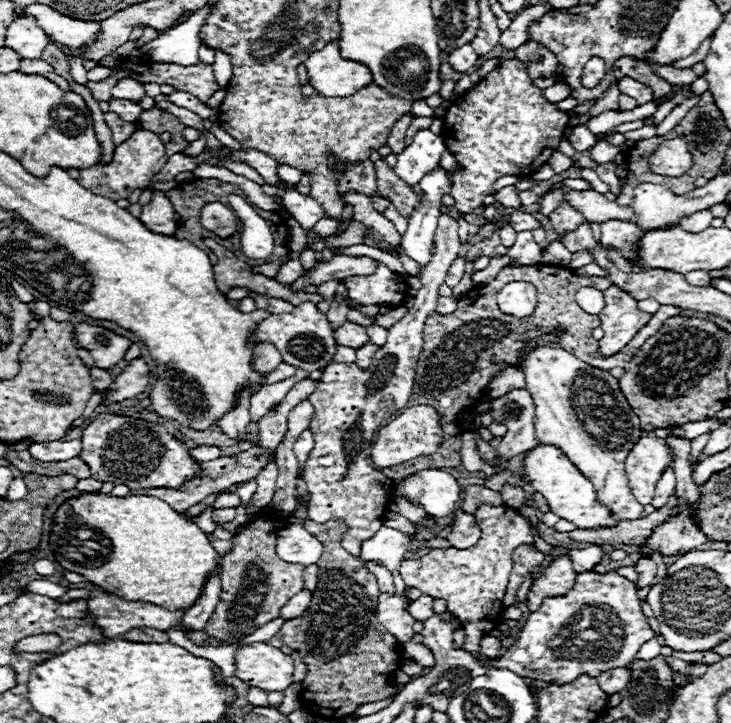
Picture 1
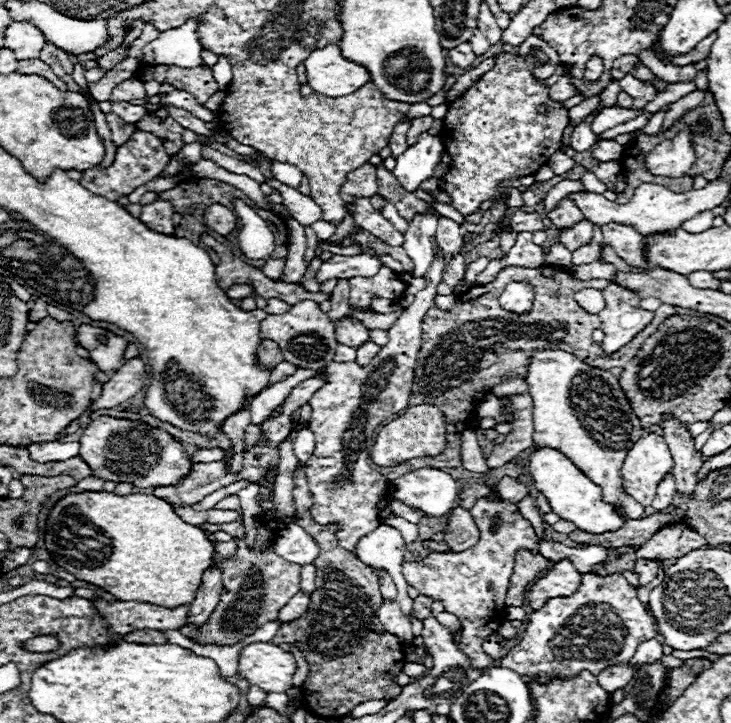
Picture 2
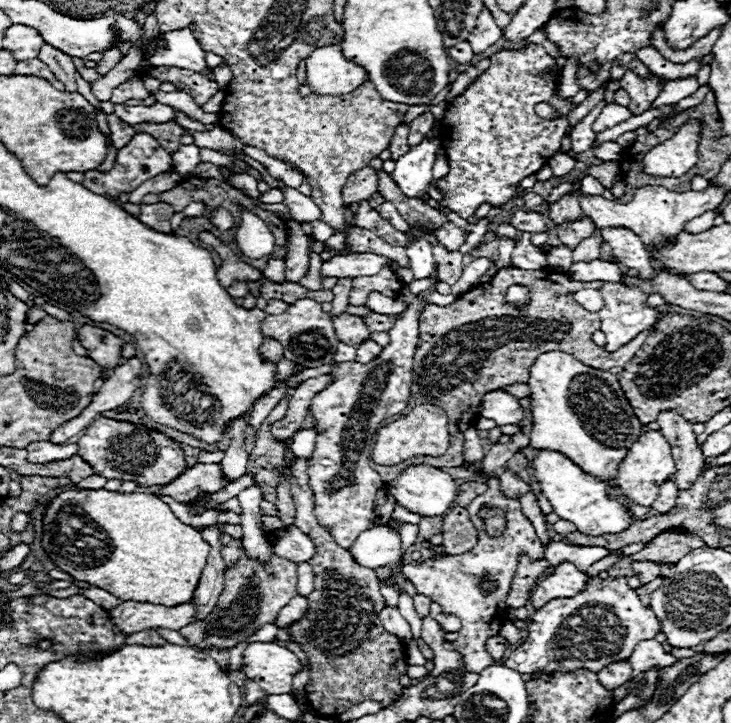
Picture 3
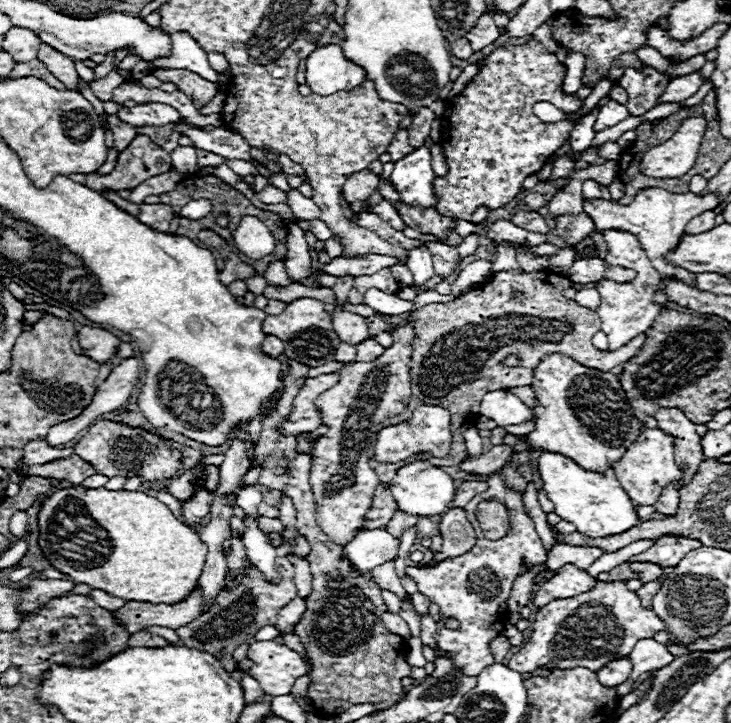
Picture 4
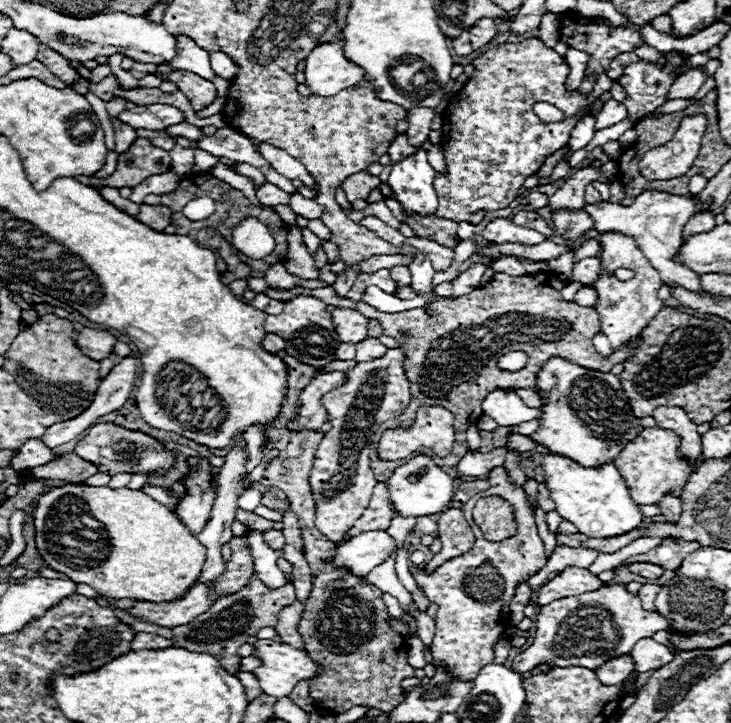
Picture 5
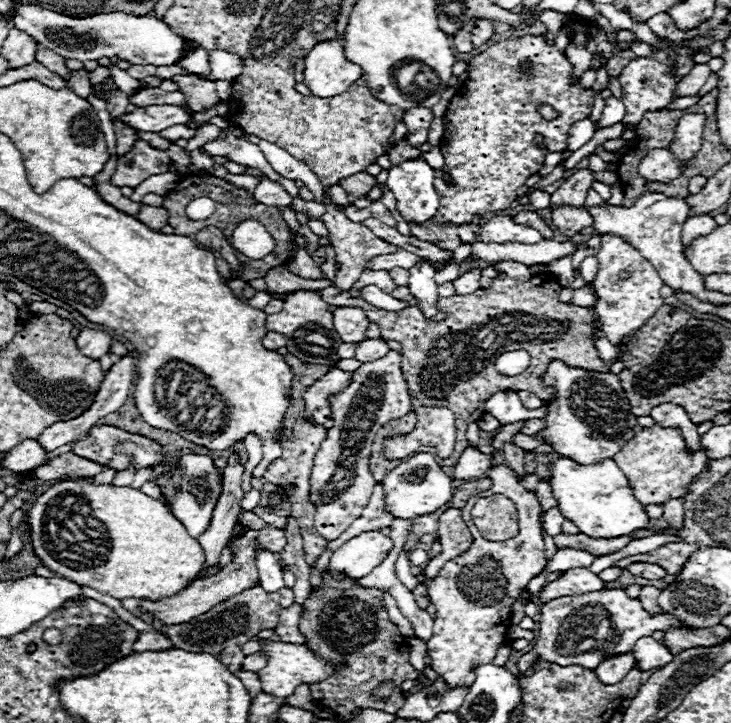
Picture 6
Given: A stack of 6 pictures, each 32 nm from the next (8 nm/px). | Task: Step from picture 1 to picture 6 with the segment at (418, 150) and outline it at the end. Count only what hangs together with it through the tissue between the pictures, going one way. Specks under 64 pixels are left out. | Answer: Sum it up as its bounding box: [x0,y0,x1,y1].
[386,152,440,222]

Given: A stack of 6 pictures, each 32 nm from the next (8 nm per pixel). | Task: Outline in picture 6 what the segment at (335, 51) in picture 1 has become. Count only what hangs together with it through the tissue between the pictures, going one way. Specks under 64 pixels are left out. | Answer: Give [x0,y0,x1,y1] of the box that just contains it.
[304,40,362,96]

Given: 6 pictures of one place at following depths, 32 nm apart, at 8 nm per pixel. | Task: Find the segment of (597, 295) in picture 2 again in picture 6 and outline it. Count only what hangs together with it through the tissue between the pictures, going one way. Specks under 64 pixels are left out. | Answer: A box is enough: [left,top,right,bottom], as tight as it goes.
[572,288,596,308]

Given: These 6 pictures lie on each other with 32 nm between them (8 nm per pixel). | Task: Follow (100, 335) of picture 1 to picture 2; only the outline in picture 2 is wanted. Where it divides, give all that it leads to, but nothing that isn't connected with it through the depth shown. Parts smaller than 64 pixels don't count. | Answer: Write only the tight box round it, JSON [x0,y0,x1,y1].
[76,324,130,372]

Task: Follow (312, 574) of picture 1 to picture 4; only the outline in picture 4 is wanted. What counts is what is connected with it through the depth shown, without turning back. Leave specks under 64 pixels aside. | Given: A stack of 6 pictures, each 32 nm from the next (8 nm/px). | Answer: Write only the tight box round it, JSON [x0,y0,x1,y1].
[288,558,312,598]

